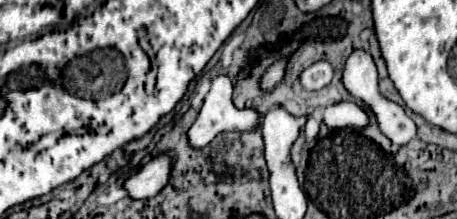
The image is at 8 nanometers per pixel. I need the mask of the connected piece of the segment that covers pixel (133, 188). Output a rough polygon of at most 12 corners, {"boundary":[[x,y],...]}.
{"boundary":[[160,155],[126,181],[132,199],[148,199],[168,183],[170,157]]}

